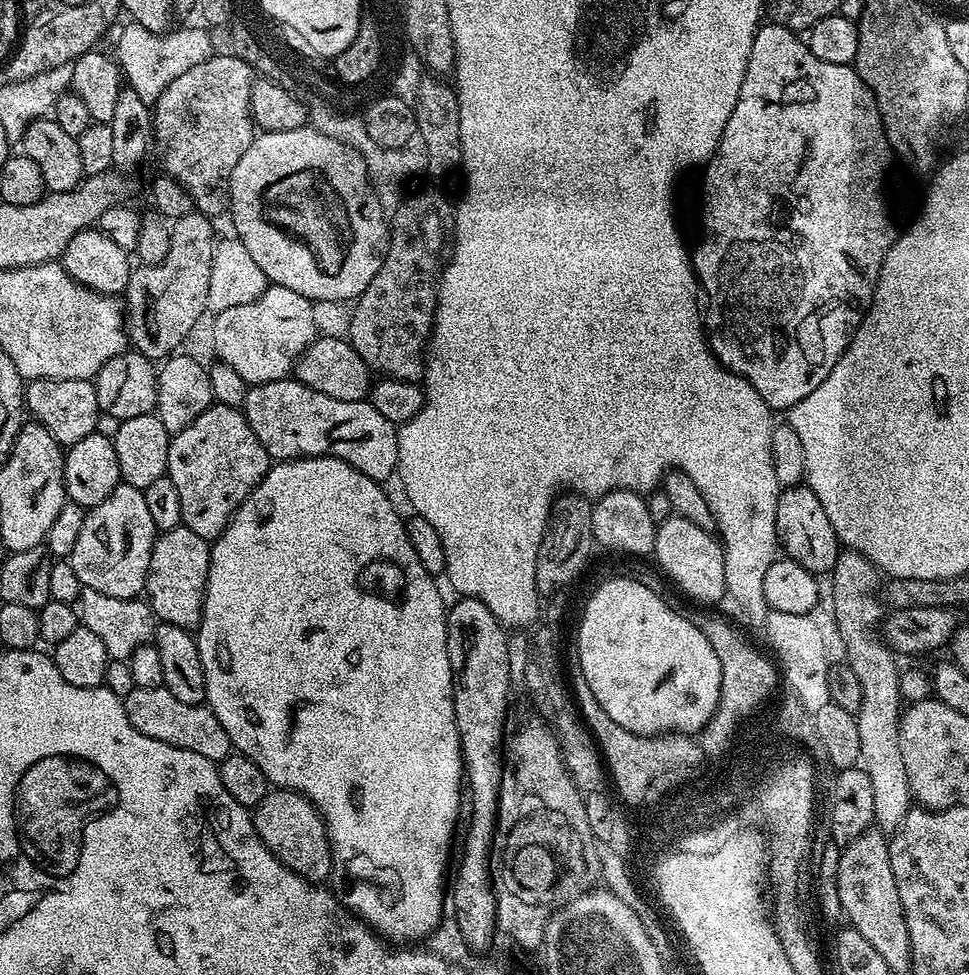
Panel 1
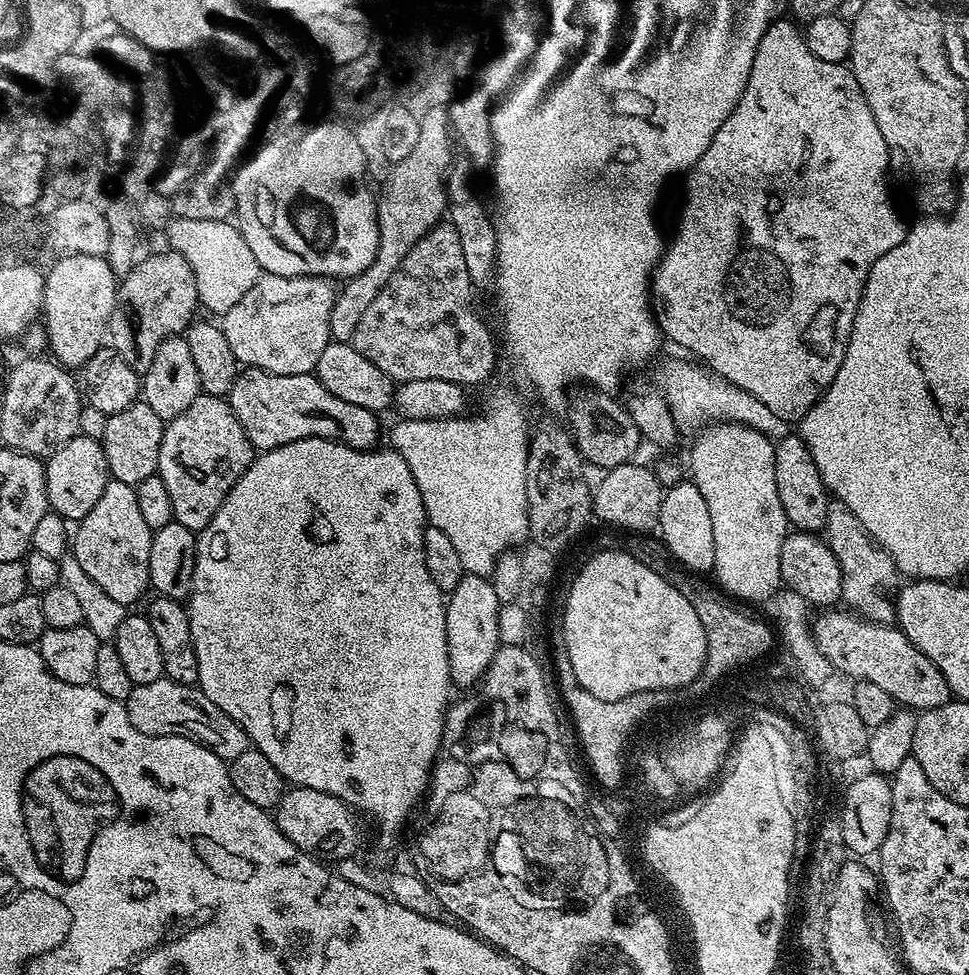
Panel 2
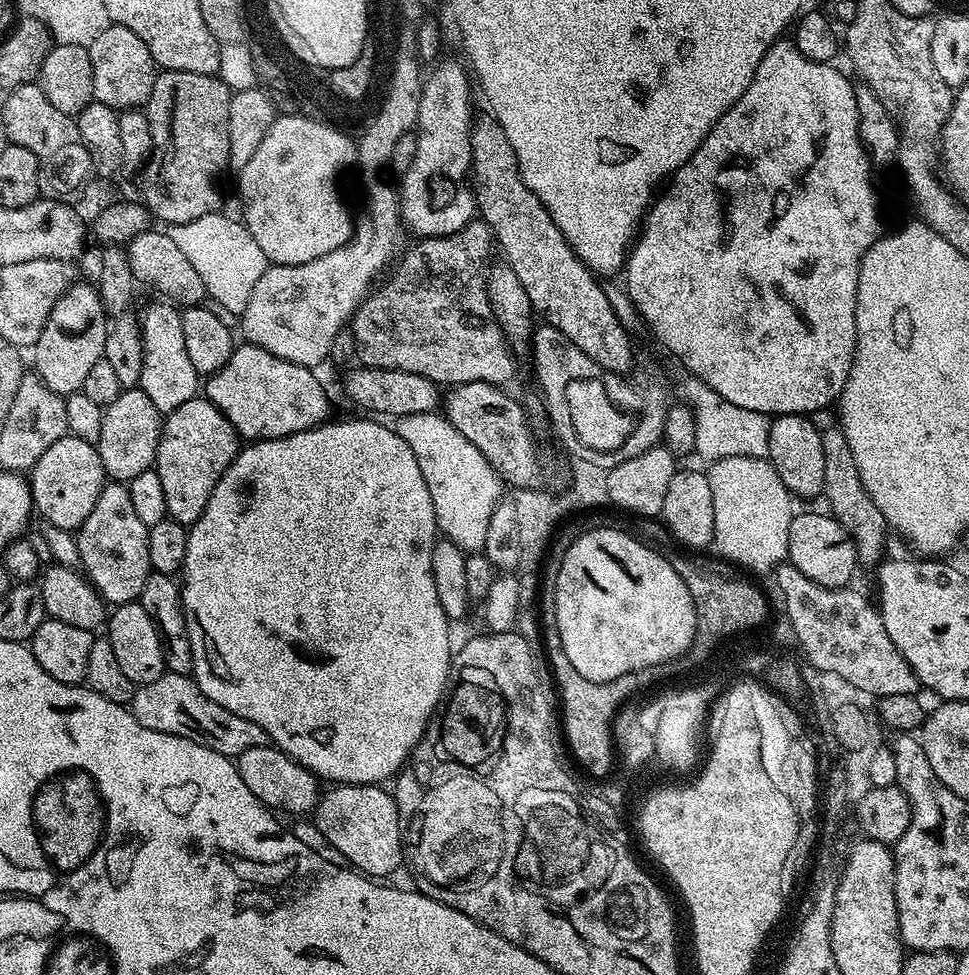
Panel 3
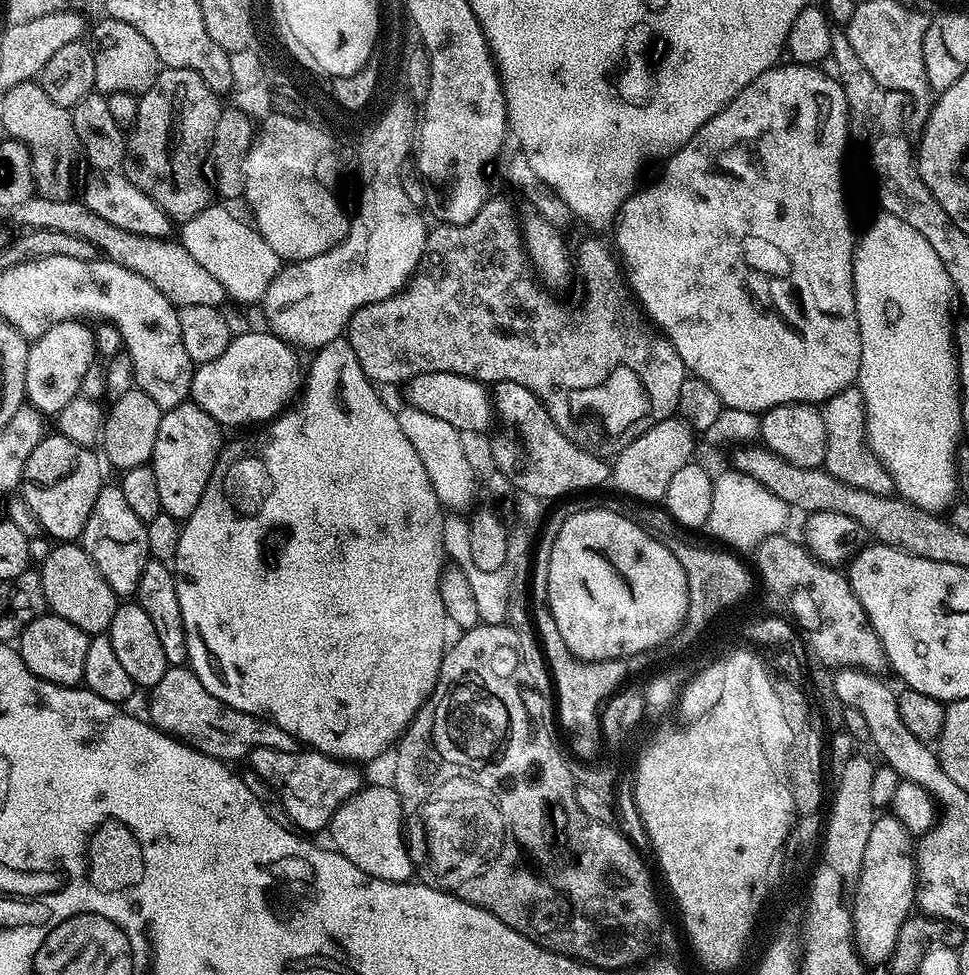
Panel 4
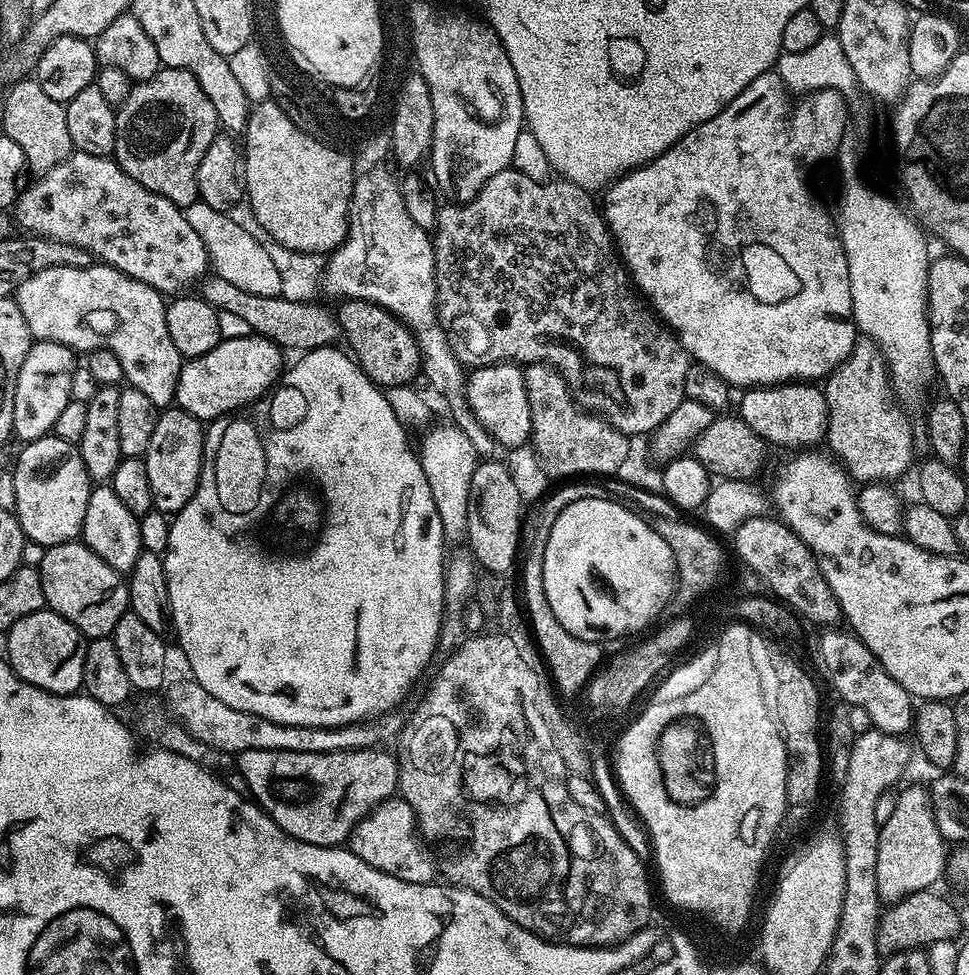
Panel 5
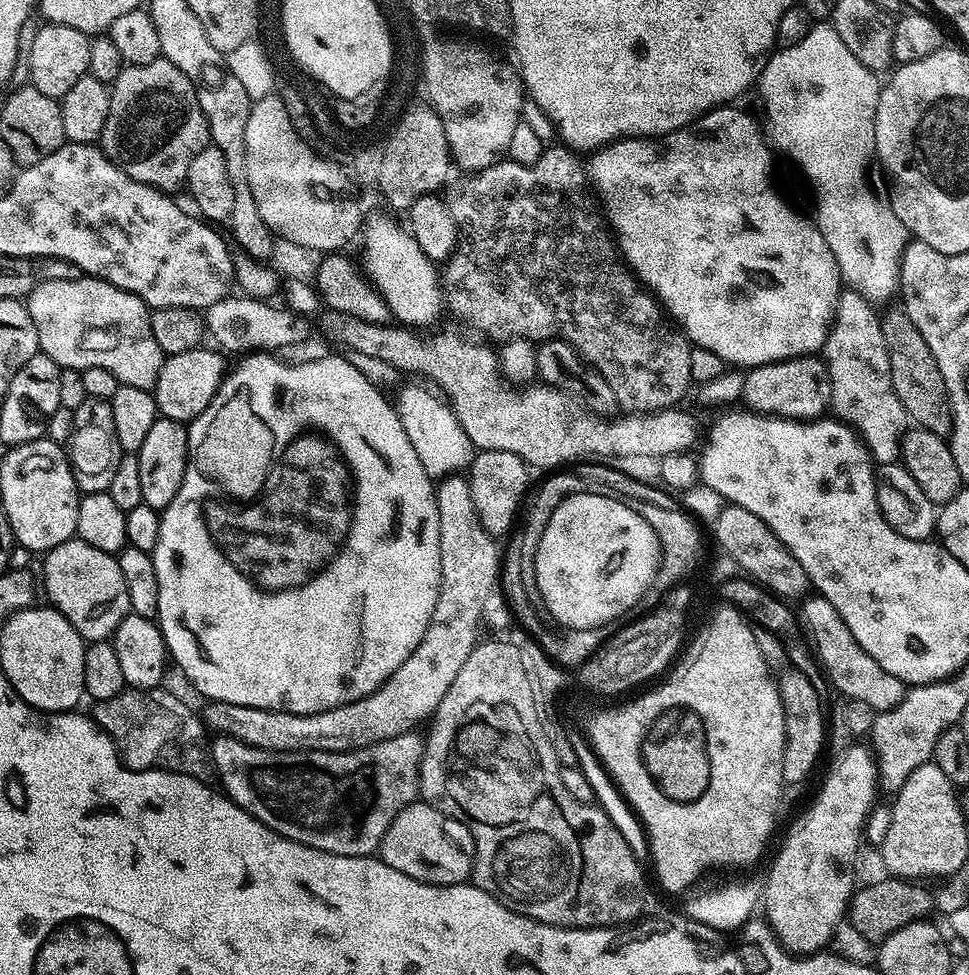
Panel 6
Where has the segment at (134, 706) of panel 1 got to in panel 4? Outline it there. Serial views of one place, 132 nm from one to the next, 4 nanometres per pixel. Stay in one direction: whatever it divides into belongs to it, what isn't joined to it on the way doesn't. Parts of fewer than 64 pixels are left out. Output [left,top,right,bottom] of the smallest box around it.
[147,666,298,762]

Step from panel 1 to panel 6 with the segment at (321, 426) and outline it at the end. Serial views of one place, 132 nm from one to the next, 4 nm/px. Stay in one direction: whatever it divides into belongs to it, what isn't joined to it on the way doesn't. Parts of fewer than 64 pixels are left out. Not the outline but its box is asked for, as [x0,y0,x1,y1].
[154,346,226,422]

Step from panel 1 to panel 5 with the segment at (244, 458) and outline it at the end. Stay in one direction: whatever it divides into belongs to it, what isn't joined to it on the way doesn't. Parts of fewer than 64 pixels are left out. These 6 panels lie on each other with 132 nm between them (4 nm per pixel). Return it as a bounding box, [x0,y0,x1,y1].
[142,406,205,514]

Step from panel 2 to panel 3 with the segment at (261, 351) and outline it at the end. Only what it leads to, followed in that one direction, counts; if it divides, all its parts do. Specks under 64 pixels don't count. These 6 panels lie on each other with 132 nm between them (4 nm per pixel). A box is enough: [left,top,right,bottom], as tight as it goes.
[238,184,402,369]

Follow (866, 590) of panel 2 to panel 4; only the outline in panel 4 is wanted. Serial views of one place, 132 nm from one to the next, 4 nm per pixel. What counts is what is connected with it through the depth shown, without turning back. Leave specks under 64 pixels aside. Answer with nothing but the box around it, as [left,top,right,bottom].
[820,386,893,496]

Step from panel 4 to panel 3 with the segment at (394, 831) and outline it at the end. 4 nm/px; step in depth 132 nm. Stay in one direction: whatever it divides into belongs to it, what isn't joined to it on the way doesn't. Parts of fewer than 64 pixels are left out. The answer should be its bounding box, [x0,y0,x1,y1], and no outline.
[314,784,405,878]

